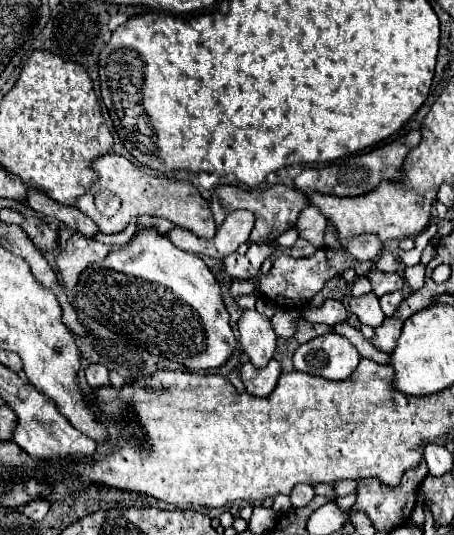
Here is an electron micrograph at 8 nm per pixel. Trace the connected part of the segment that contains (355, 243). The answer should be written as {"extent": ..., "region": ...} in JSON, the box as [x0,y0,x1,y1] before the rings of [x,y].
{"extent":[342,234,384,260],"region":[[[360,234],[354,238],[342,240],[342,248],[348,250],[356,260],[374,260],[382,252],[384,244],[376,234]]]}

